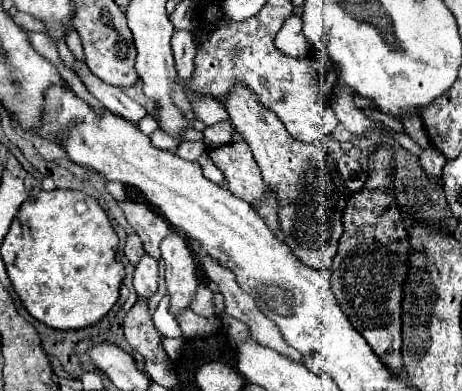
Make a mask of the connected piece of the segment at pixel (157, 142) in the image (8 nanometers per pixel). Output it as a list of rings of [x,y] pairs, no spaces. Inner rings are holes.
[[[160,127],[150,136],[151,143],[159,149],[173,151],[179,145],[178,140],[164,133]]]

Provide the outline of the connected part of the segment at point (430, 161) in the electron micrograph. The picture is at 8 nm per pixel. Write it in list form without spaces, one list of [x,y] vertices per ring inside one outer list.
[[[430,145],[430,147],[426,147],[426,149],[422,151],[420,163],[422,163],[422,167],[424,167],[424,171],[426,171],[428,177],[440,177],[442,167],[444,167],[444,163],[446,163],[446,157],[444,157],[438,149],[434,149],[434,147]]]

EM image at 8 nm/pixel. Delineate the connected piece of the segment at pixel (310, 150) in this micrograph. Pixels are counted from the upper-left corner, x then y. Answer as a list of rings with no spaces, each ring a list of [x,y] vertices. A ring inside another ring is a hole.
[[[236,87],[232,91],[226,101],[226,109],[238,133],[244,137],[244,141],[248,141],[262,171],[262,179],[278,201],[278,221],[284,241],[304,265],[330,269],[344,231],[340,217],[344,213],[348,195],[352,195],[344,187],[334,157],[324,147],[302,143],[288,135],[278,117],[264,109],[246,87]]]

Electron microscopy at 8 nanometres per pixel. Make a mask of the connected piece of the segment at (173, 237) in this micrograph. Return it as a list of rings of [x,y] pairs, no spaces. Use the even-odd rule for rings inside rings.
[[[170,233],[168,237],[164,237],[160,249],[166,263],[166,287],[172,297],[170,313],[176,315],[178,311],[188,307],[196,291],[196,263],[190,255],[186,241],[178,233]]]

